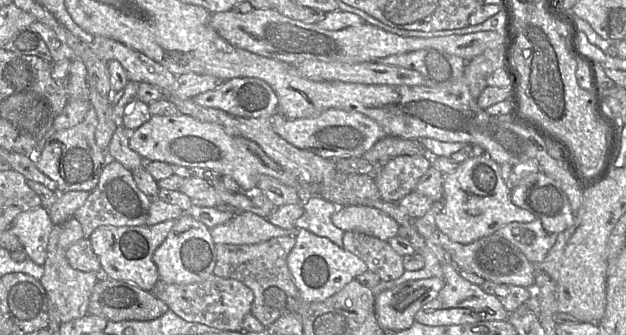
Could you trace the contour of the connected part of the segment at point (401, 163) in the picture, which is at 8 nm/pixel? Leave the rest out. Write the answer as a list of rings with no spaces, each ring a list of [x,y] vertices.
[[[430,154],[399,156],[388,161],[374,178],[380,198],[386,202],[398,202],[414,191],[419,179],[431,166]]]

